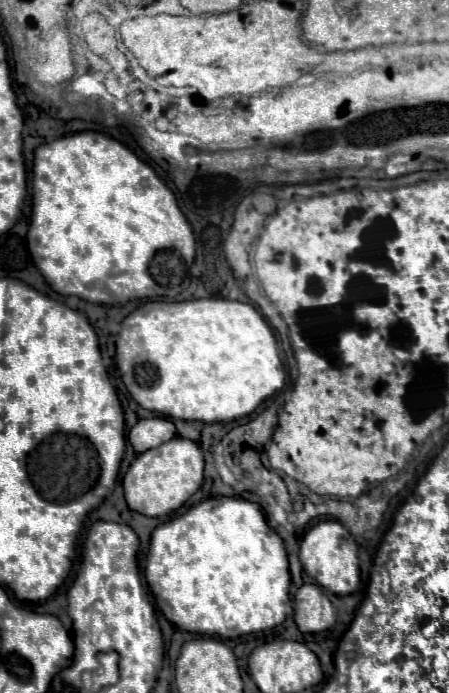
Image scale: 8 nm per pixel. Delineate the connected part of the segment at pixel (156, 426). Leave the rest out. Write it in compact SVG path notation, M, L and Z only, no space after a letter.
M140 419L128 433L128 441L136 449L136 453L154 449L166 441L176 437L176 427L168 419Z

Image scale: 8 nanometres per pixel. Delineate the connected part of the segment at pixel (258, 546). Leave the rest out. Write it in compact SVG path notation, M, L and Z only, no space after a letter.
M210 497L198 505L194 505L186 515L178 515L162 525L158 525L152 533L150 539L150 551L148 551L148 565L146 565L146 581L150 585L150 591L156 599L156 605L164 613L164 617L174 623L176 627L190 631L190 633L202 633L202 635L212 635L212 637L222 637L222 639L234 639L240 635L256 633L256 631L266 631L276 625L280 625L288 613L292 613L292 603L290 603L290 571L288 571L288 555L284 549L282 539L278 533L266 523L266 517L260 509L258 503L244 501L244 499L234 499L234 497Z

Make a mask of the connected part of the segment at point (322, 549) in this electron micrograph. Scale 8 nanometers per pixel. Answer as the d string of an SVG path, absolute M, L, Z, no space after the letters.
M320 521L304 535L300 545L300 561L304 571L330 593L350 595L358 589L360 583L358 545L348 533L348 529L338 521Z

